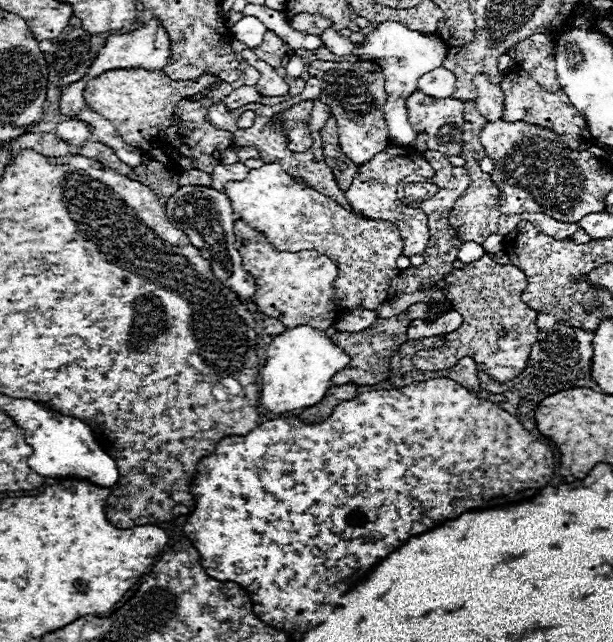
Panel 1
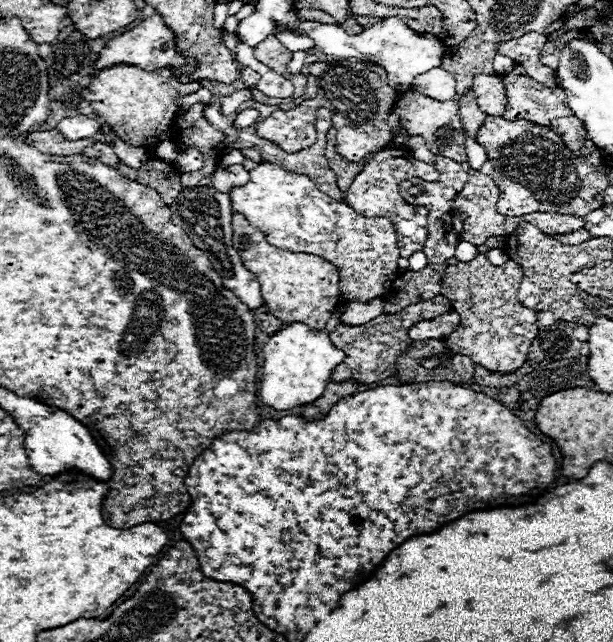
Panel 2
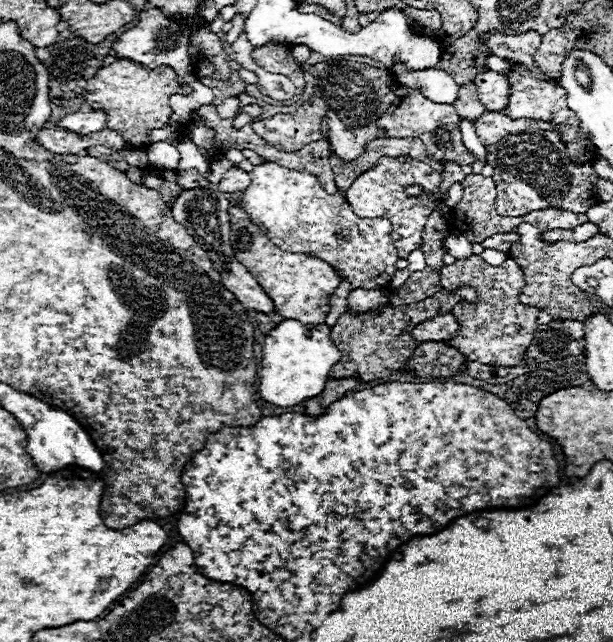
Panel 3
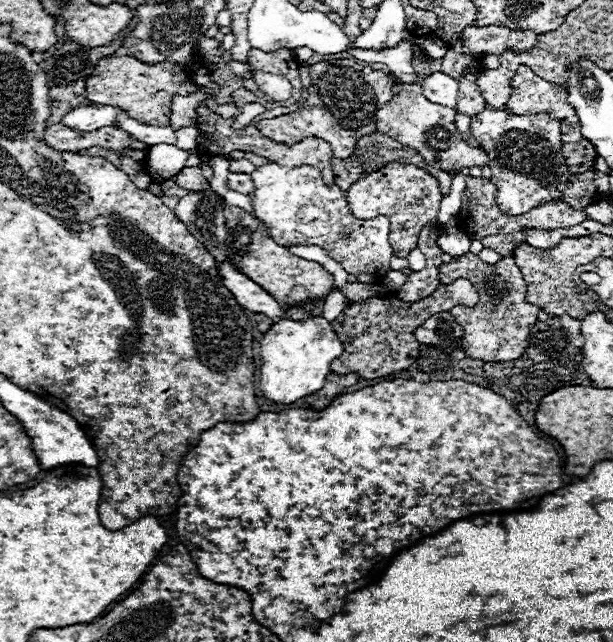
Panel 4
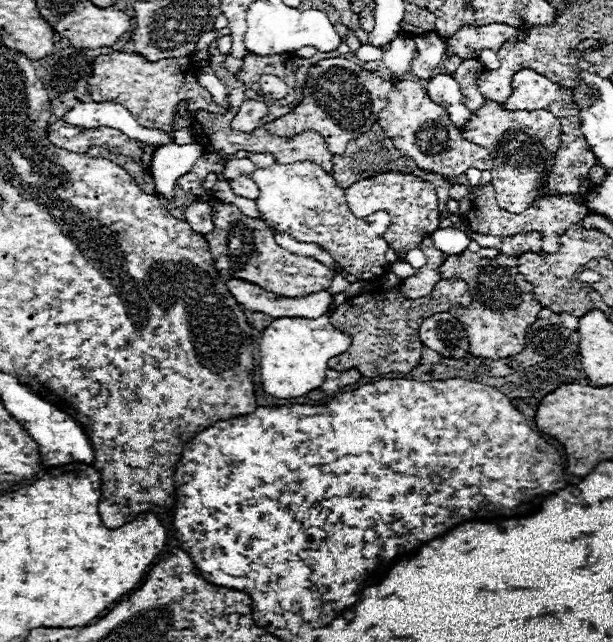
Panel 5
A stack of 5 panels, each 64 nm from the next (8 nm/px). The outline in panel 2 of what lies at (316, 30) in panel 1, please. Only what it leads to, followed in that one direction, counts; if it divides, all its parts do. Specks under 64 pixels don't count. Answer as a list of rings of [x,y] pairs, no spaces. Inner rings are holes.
[[[298,10],[298,18],[304,18],[304,20],[314,20],[314,22],[326,22],[326,24],[336,24],[336,20],[322,12],[322,10]]]

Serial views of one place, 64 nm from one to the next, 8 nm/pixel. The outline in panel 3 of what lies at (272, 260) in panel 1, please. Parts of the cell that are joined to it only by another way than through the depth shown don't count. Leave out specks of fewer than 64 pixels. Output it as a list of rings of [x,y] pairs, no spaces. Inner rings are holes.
[[[232,206],[228,212],[230,212],[230,228],[232,228],[232,236],[230,236],[232,250],[236,258],[246,266],[246,270],[260,282],[268,298],[272,298],[276,314],[284,320],[292,318],[308,326],[324,324],[330,310],[330,298],[340,284],[340,278],[334,272],[334,268],[316,256],[292,254],[280,250],[276,244],[268,242],[260,226],[252,224],[250,216],[242,208]]]

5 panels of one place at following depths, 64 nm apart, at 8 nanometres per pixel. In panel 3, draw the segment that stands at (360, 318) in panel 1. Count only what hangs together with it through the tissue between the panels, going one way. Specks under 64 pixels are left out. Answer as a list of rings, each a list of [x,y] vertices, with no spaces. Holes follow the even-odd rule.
[[[358,288],[350,292],[350,312],[362,314],[370,310],[379,310],[389,302],[388,296],[382,290]]]

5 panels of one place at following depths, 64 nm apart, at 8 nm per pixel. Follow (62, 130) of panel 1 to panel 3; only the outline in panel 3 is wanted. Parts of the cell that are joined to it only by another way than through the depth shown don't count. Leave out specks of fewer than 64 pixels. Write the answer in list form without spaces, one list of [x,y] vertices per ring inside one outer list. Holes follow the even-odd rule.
[[[92,110],[92,112],[72,112],[68,116],[64,116],[58,122],[60,128],[76,132],[76,134],[92,134],[92,132],[100,132],[106,128],[106,114],[100,110]]]

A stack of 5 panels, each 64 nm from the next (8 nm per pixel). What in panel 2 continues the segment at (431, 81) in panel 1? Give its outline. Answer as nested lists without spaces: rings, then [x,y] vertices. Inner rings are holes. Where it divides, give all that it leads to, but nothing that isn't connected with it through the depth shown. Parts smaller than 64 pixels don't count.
[[[432,68],[430,72],[416,76],[412,88],[418,90],[420,94],[440,100],[440,102],[456,98],[456,80],[450,72],[446,72],[442,68]]]

